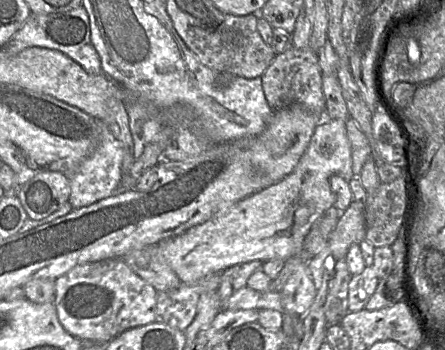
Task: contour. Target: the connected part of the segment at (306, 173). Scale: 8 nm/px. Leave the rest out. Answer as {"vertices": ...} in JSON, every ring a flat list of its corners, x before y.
{"vertices":[[321,118,309,145,295,169,282,180,248,196,210,220,158,243,165,262,184,284,194,284,206,276,251,261,287,260,303,254,303,242,313,224,335,203,329,178,339,175,349,181,353,177,351,147,345,120]]}

